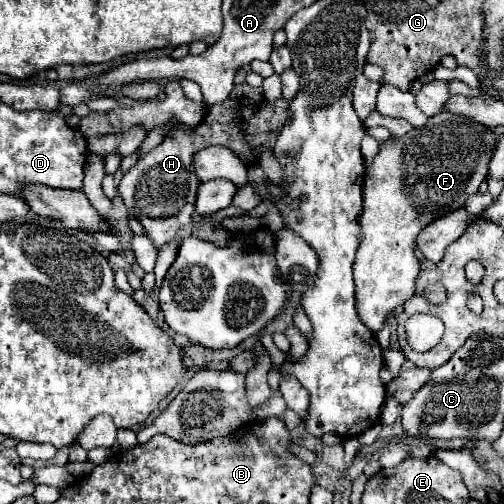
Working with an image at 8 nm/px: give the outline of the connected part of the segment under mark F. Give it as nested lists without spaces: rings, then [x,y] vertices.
[[[448,110],[436,114],[434,118],[428,120],[426,126],[422,128],[414,128],[410,130],[406,136],[400,136],[400,138],[390,138],[386,140],[382,146],[380,146],[380,152],[376,154],[374,158],[374,164],[372,168],[368,170],[366,178],[364,178],[364,208],[362,208],[362,214],[360,214],[360,228],[362,228],[362,240],[360,240],[360,248],[356,252],[356,260],[354,260],[354,282],[356,282],[356,308],[358,308],[358,314],[360,314],[360,320],[372,330],[372,332],[378,332],[382,328],[382,322],[386,318],[388,312],[392,312],[396,306],[404,304],[416,290],[414,282],[416,282],[416,276],[420,272],[420,260],[416,258],[416,238],[420,234],[422,228],[426,228],[432,220],[436,220],[438,216],[444,216],[446,212],[454,212],[458,208],[464,206],[466,198],[476,194],[478,192],[478,186],[486,180],[486,174],[488,174],[488,162],[492,158],[492,152],[494,152],[494,144],[496,144],[496,134],[490,132],[490,126],[486,124],[478,124],[470,118],[464,118],[464,116],[458,116],[458,114],[452,114]]]

